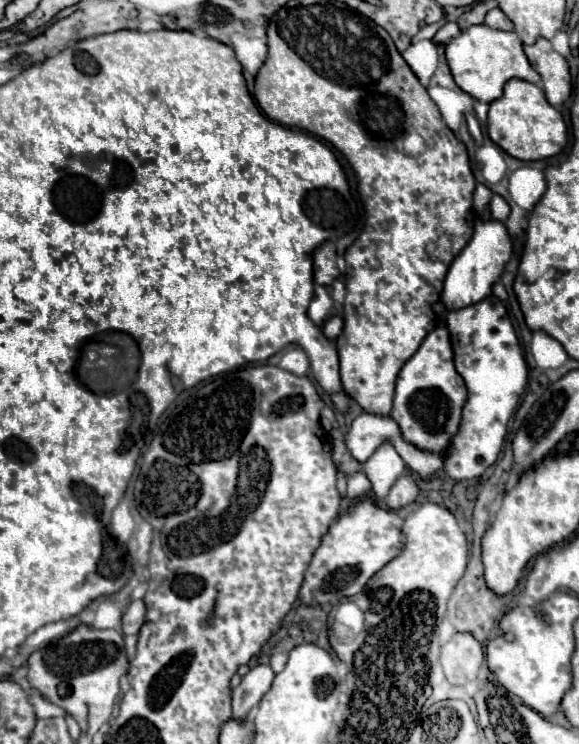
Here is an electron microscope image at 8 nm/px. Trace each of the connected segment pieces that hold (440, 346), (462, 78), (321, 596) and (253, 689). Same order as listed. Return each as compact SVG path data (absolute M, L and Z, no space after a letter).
M438 326L424 338L416 354L402 366L396 382L396 396L390 416L398 422L404 438L410 444L422 450L444 454L450 446L452 436L458 430L460 412L466 398L466 384L454 368L448 328Z
M486 24L470 26L462 30L456 38L452 38L446 44L446 62L450 66L450 72L458 88L462 88L466 94L486 104L502 96L502 88L510 78L522 78L526 82L540 84L540 76L530 66L518 36L514 32L494 30Z
M372 498L354 502L348 512L340 514L332 522L330 530L322 538L322 544L306 570L304 584L298 594L300 600L304 604L332 604L362 592L366 582L402 552L402 546L396 512L380 508Z
M266 664L254 666L242 678L242 682L232 690L232 718L234 720L244 720L248 716L248 712L268 692L272 680L274 680L274 672L272 672L270 666L266 666Z

